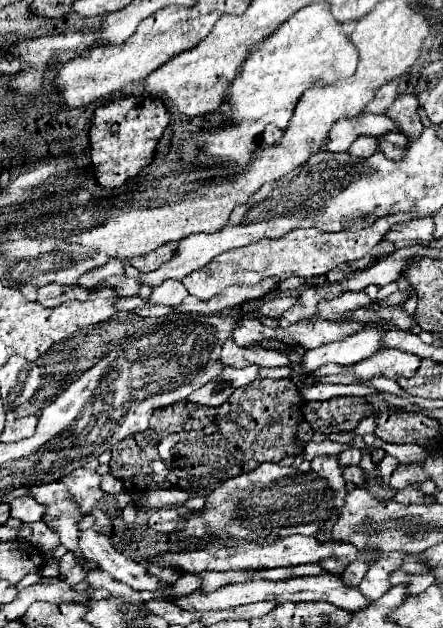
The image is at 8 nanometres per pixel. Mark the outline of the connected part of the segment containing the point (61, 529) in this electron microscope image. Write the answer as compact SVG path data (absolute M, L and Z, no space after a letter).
M50 482L32 486L28 496L32 496L38 504L46 506L42 522L54 530L60 538L60 544L66 546L78 562L84 560L78 548L78 540L82 530L78 528L78 522L84 518L84 514L78 510L76 502L72 502L72 494L62 482Z

